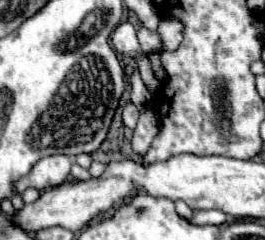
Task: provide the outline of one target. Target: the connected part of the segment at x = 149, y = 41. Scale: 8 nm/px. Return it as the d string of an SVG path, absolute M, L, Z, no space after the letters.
M141 27L141 29L137 31L137 37L139 37L139 43L141 43L143 53L147 53L147 55L149 55L153 49L157 49L159 43L161 43L159 35L153 33L153 31L149 31L147 27Z

